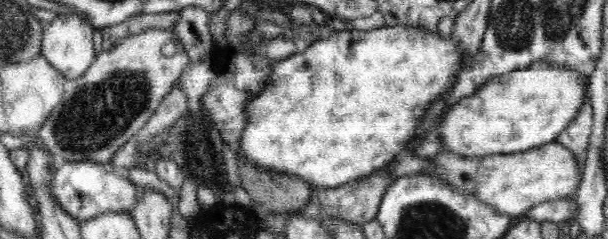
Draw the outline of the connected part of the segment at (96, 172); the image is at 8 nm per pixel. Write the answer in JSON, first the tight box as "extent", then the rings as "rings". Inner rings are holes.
{"extent":[50,162,141,223],"rings":[[[61,162],[59,169],[50,177],[50,191],[66,215],[79,223],[89,222],[97,215],[121,214],[132,215],[137,201],[141,198],[140,185],[131,182],[128,177],[121,176],[117,167],[110,163],[95,162]]]}

